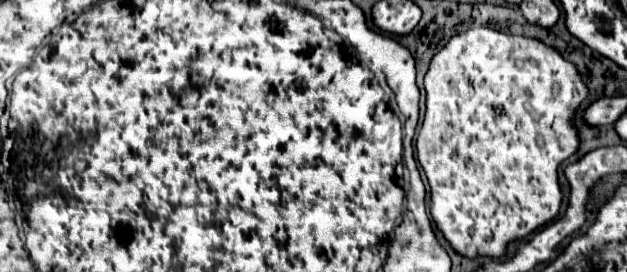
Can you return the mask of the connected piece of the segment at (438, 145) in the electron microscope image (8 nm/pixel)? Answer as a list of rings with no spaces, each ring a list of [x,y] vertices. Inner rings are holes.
[[[471,28],[455,38],[449,40],[449,44],[437,52],[431,60],[429,72],[425,74],[425,92],[427,92],[427,110],[425,118],[421,124],[421,130],[417,134],[417,160],[423,166],[429,186],[431,186],[431,196],[429,196],[429,208],[431,216],[435,218],[439,230],[447,238],[447,242],[463,256],[501,256],[505,252],[505,246],[515,240],[515,238],[525,238],[533,230],[537,230],[541,224],[551,222],[561,208],[561,186],[557,180],[557,166],[567,160],[571,154],[575,154],[579,146],[577,130],[575,130],[575,112],[579,104],[589,96],[589,90],[585,82],[581,80],[579,72],[571,62],[567,62],[557,50],[545,46],[543,42],[535,38],[523,38],[523,36],[513,36],[513,34],[503,34],[493,28]]]

